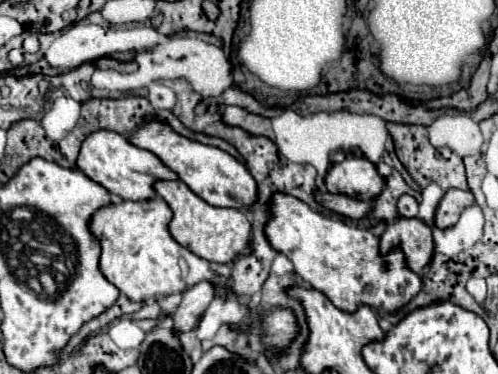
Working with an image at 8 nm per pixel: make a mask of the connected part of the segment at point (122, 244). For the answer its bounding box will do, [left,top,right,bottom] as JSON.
[90,197,216,301]

